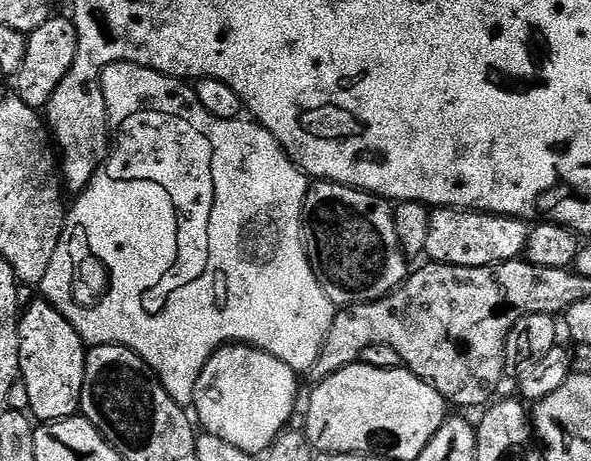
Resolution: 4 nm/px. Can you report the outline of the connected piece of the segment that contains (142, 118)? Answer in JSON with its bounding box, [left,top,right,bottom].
[40,61,336,407]

